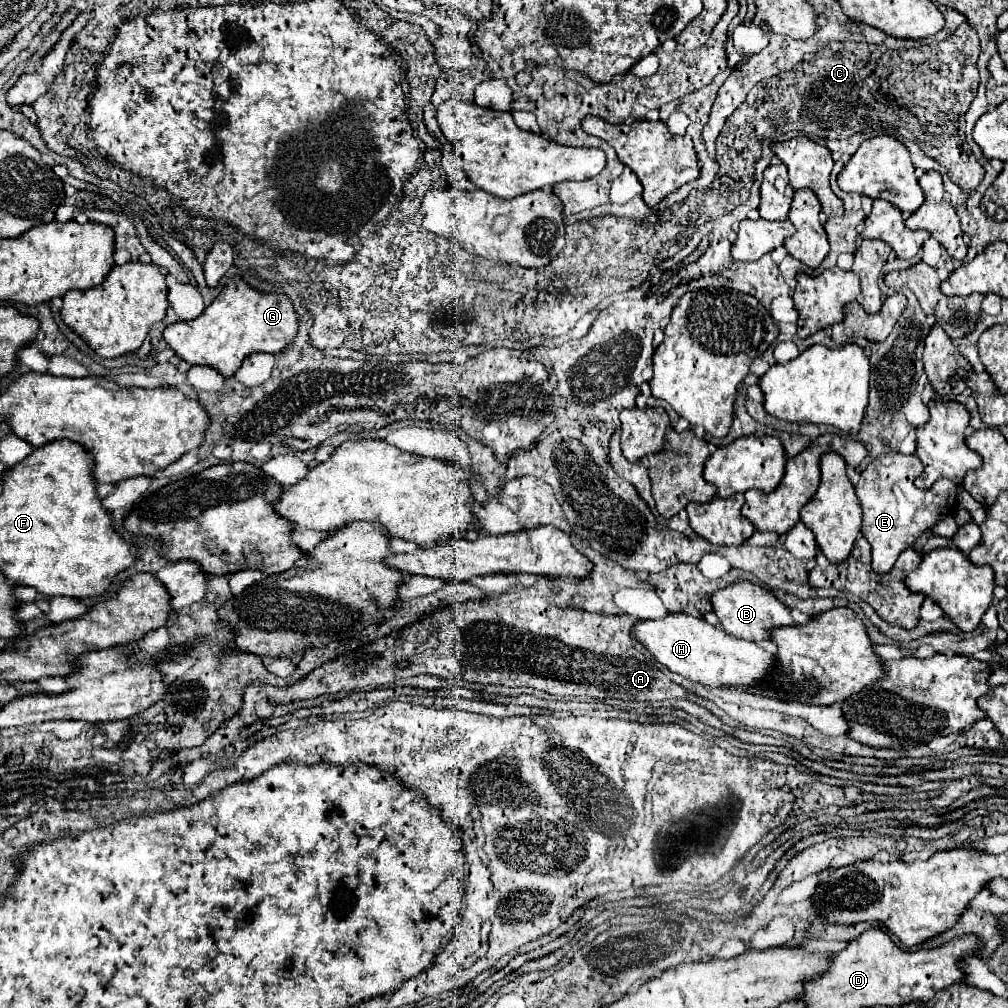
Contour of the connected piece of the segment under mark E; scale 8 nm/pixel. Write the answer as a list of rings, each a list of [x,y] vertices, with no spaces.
[[[887,452],[867,464],[855,486],[859,504],[863,508],[861,532],[871,544],[871,566],[877,574],[889,572],[903,550],[911,548],[921,534],[929,532],[941,518],[957,510],[957,484],[941,478],[931,488],[921,490],[913,484],[921,470],[923,464],[915,454],[907,456],[899,452]]]

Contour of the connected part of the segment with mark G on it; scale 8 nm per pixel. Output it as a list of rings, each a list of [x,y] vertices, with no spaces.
[[[241,276],[229,278],[221,296],[191,322],[169,324],[163,332],[165,342],[177,356],[191,366],[213,366],[225,378],[233,376],[241,362],[253,352],[281,352],[295,338],[299,328],[293,302],[285,294],[265,294],[251,288]]]

